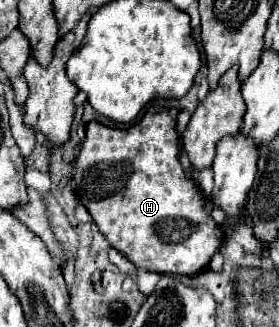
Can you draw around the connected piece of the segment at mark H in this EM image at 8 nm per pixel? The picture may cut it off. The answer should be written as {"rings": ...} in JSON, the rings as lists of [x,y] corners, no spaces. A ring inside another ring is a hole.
{"rings":[[[167,110],[145,114],[141,122],[135,122],[131,128],[109,128],[99,122],[89,122],[87,136],[75,162],[79,202],[89,210],[93,222],[109,244],[121,250],[137,268],[157,274],[197,276],[221,250],[225,232],[205,210],[205,196],[195,180],[187,178],[179,162],[179,134],[175,130],[175,120]]]}

